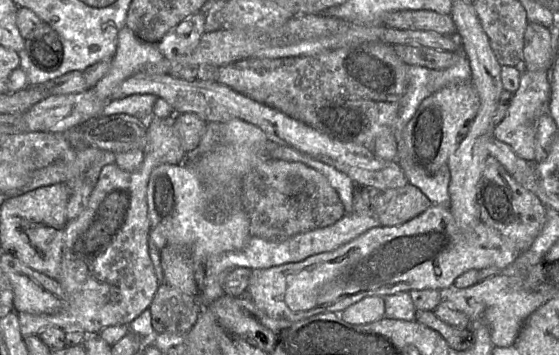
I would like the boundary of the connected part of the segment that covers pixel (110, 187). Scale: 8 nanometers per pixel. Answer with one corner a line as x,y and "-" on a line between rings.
174,117
150,119
139,169
125,171
116,163
103,167
86,208
65,229
61,272
56,280
66,292
67,306
55,314
18,313
23,339
51,326
62,330
80,327
87,334
98,334
112,325
129,325
149,308
159,283
149,256
147,185
155,167
179,165
187,154
173,123

